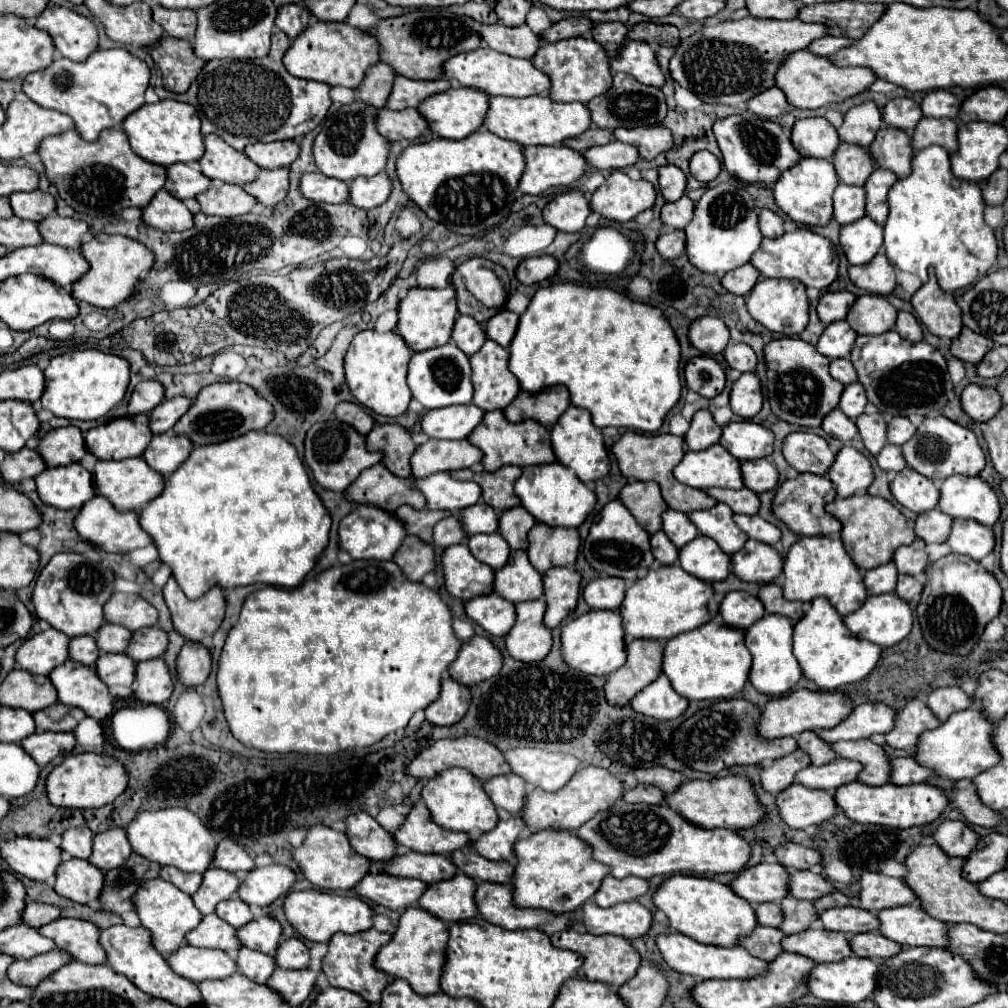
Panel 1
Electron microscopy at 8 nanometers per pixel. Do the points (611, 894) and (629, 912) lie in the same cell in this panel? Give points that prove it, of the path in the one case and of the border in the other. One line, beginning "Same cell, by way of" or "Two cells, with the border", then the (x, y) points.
Two cells, with the border (592, 900), (597, 905), (599, 905), (599, 907), (604, 908), (637, 900)

